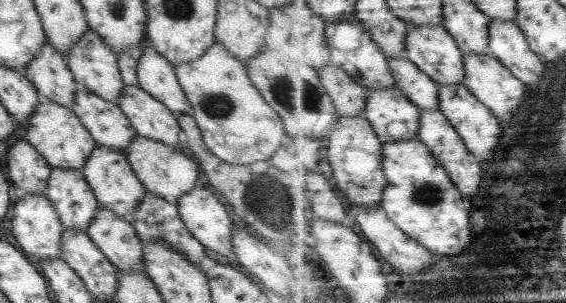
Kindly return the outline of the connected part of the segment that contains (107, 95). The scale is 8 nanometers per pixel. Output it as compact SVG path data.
M88 29L73 46L73 49L70 49L70 54L66 56L66 62L79 87L82 86L85 90L93 92L109 103L118 104L117 100L125 86L117 65L118 56L104 42L104 39L97 35L96 31Z

